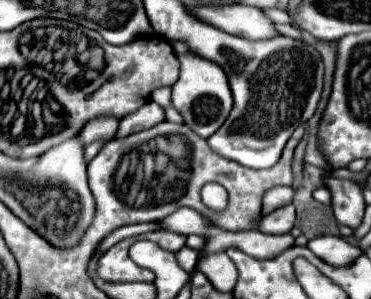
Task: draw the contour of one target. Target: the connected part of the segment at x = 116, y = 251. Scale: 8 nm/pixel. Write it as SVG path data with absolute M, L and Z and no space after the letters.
M135 237L127 238L115 244L104 253L97 263L97 274L110 282L153 282L155 275L147 268L137 266L129 258L129 249Z

